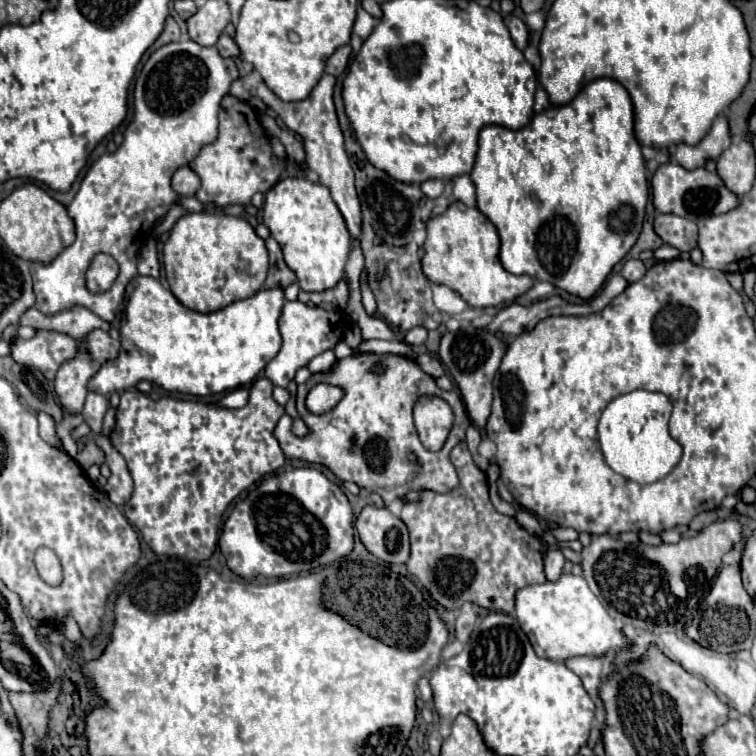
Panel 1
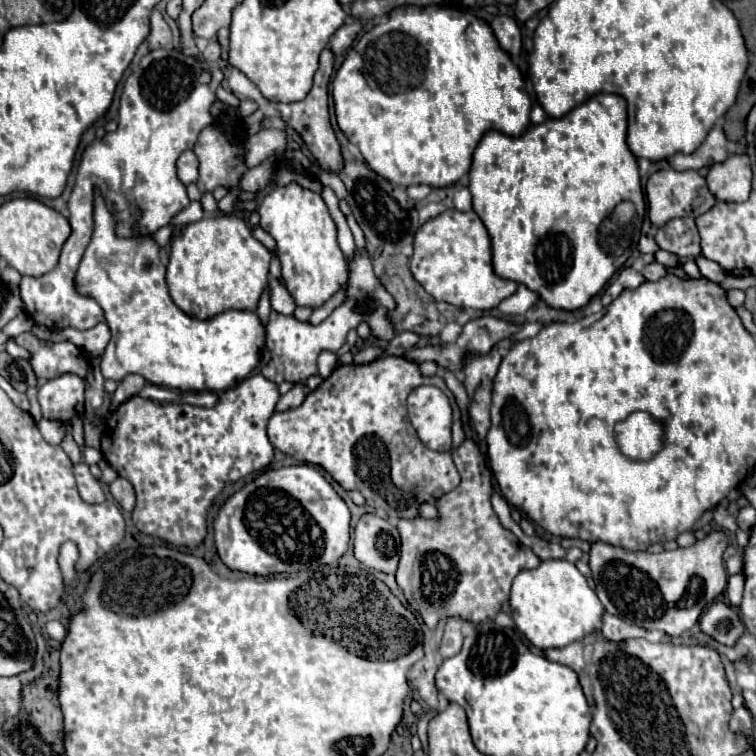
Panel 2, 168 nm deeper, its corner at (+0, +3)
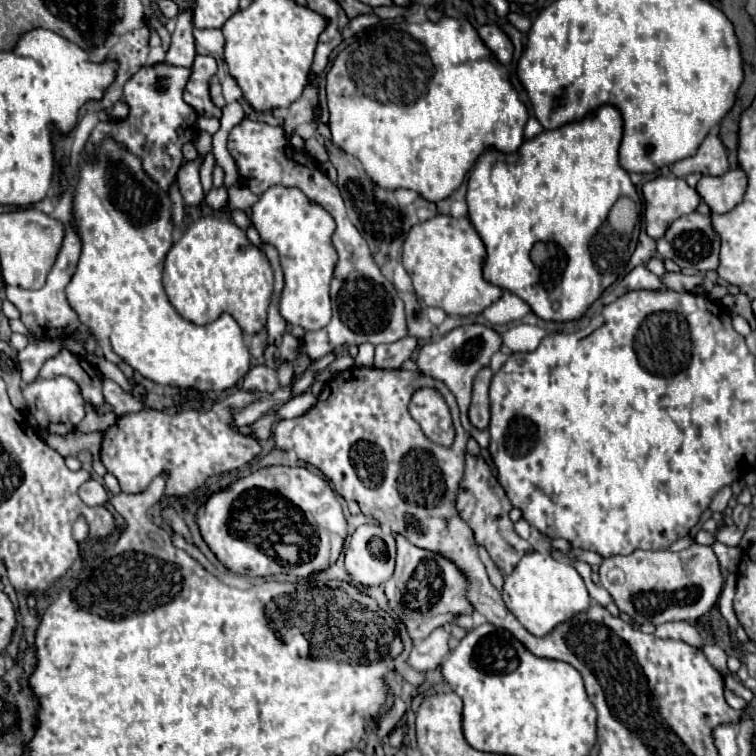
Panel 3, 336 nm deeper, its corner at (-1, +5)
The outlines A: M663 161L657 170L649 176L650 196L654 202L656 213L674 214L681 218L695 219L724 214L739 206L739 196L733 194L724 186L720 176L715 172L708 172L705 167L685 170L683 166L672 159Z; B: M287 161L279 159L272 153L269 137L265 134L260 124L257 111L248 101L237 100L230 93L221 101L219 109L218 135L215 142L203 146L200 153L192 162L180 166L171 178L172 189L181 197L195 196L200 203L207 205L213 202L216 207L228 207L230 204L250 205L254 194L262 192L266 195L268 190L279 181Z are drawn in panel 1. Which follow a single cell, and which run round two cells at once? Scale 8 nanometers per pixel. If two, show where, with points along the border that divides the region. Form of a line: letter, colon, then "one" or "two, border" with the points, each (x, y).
A: one
B: two, border (187, 165), (200, 180), (195, 195)

